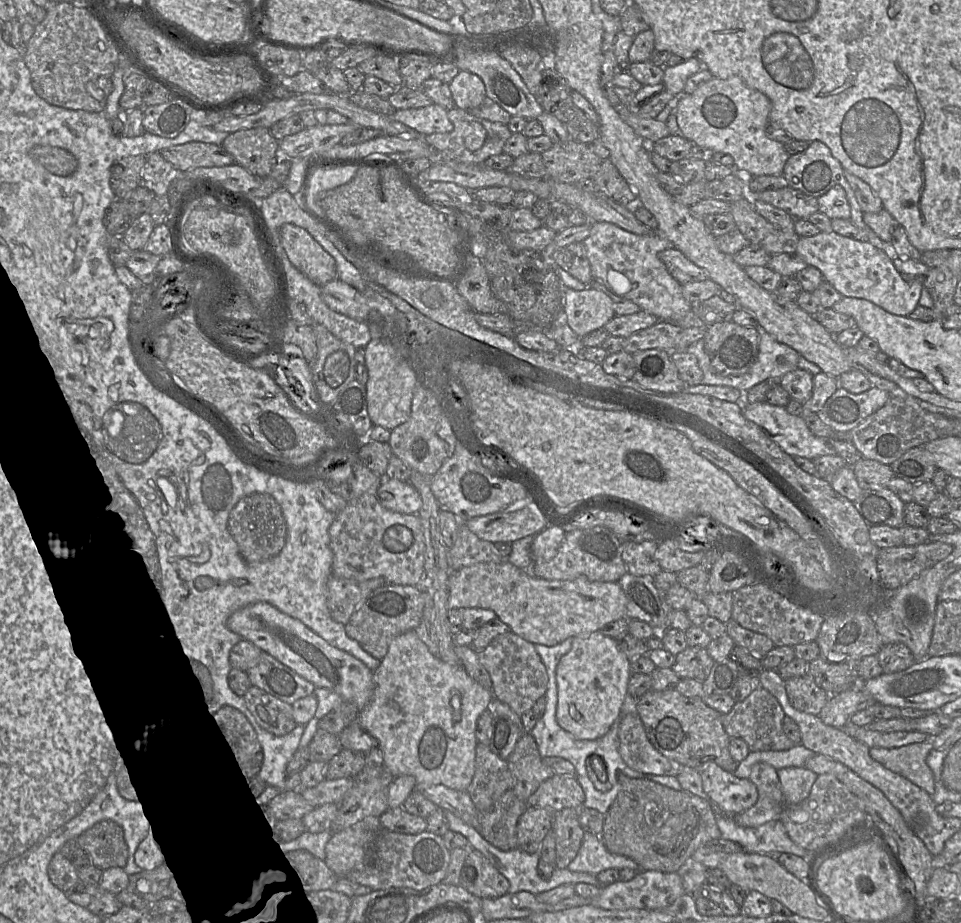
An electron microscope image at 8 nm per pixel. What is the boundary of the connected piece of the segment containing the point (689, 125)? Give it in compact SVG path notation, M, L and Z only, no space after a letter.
M712 77L691 94L683 93L673 102L680 134L693 144L714 153L730 155L735 171L743 176L783 174L789 158L784 144L766 135L771 102L762 92L748 87L739 77Z

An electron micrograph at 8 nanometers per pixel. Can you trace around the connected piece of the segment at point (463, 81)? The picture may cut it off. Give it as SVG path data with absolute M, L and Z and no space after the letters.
M461 71L449 83L455 107L471 110L479 106L487 97L480 77L467 71Z

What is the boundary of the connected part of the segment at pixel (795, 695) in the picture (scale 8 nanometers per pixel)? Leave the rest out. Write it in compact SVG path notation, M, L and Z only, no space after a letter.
M808 675L791 677L784 681L790 704L801 712L819 715L830 698L830 694Z

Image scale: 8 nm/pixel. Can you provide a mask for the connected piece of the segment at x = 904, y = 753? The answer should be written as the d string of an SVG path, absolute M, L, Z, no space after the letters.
M933 738L897 748L872 747L870 756L884 767L908 779L927 793L934 793L933 772L926 763L933 749Z

